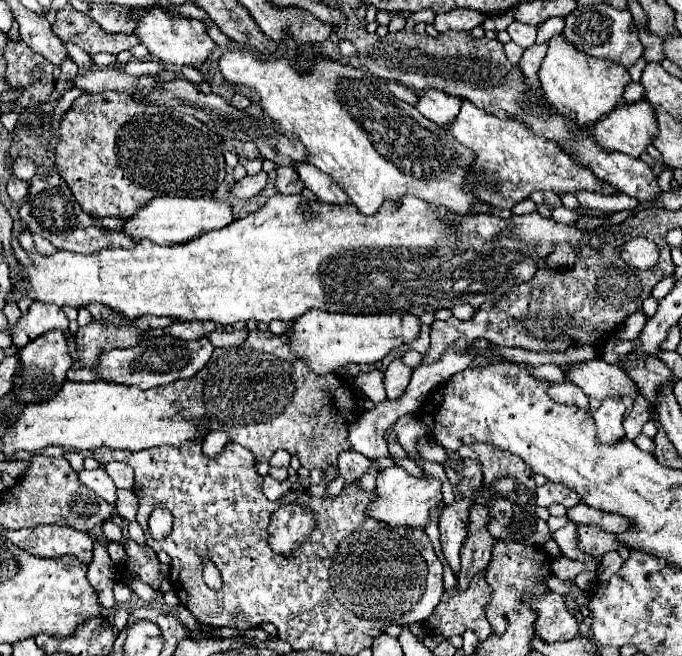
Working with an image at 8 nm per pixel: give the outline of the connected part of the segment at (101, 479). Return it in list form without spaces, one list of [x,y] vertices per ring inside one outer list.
[[[97,468],[97,470],[81,470],[79,472],[79,480],[91,488],[93,492],[97,492],[105,502],[115,502],[117,496],[115,496],[115,484],[113,480],[109,478],[109,474],[105,472],[105,468]]]

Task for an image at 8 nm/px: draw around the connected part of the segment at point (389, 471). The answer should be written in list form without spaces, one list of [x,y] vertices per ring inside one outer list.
[[[391,466],[379,472],[377,476],[377,500],[369,506],[369,516],[389,524],[389,526],[413,526],[425,528],[431,520],[433,508],[443,508],[443,494],[441,494],[441,480],[431,474],[411,476],[401,466]]]

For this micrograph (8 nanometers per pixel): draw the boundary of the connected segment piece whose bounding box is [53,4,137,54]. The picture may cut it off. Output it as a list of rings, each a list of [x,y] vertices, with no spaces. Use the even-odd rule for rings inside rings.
[[[69,4],[57,12],[53,30],[59,38],[67,42],[75,42],[89,54],[109,52],[119,54],[121,50],[129,50],[137,44],[135,36],[127,34],[107,34],[91,16],[73,10]]]

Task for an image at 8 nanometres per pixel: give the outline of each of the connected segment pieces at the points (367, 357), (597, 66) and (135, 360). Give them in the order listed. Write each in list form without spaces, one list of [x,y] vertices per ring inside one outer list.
[[[313,308],[311,312],[305,312],[297,320],[293,320],[293,326],[287,330],[289,336],[289,348],[295,352],[299,358],[305,360],[305,364],[315,372],[315,374],[335,374],[339,368],[345,368],[349,364],[375,364],[383,360],[393,348],[403,346],[411,342],[419,334],[421,322],[417,316],[411,314],[373,314],[373,316],[355,316],[355,314],[333,314],[333,312],[323,312],[319,308]]]
[[[561,34],[553,36],[549,42],[547,56],[539,70],[539,80],[547,102],[559,114],[575,120],[575,124],[581,128],[593,126],[615,108],[627,104],[623,92],[625,86],[631,82],[629,72],[623,66],[611,64],[609,60],[593,60],[591,56],[575,50],[575,46],[569,44]]]
[[[163,334],[151,340],[145,340],[133,348],[105,352],[99,358],[97,372],[107,382],[117,382],[117,384],[149,390],[149,388],[157,388],[181,378],[195,376],[195,372],[199,372],[199,368],[203,368],[203,364],[207,364],[209,358],[211,358],[211,342],[207,338],[187,342],[187,340],[179,340],[175,336]]]

